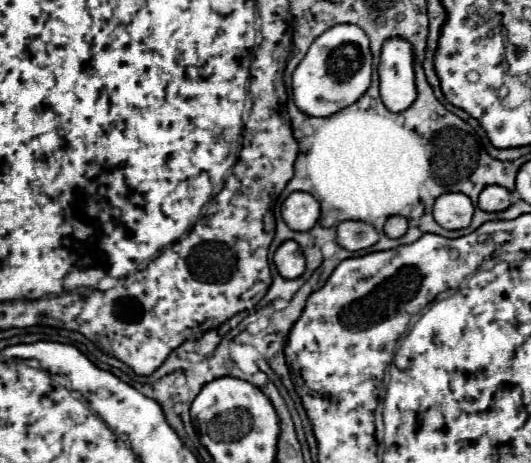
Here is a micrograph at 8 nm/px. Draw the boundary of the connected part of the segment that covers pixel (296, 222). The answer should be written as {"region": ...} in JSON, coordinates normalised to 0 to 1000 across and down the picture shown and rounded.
{"region":[[[550,415],[531,436],[531,471],[542,492],[573,501],[584,497],[603,467],[603,441],[580,415]]]}

